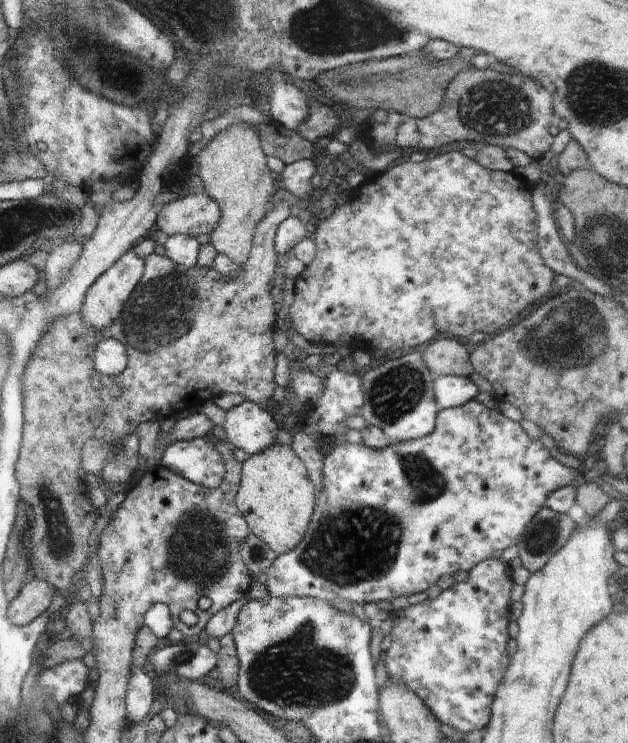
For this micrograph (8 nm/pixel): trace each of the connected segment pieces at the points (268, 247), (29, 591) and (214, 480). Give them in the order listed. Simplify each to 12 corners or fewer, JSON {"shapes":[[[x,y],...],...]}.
{"shapes":[[[280,194],[241,274],[157,253],[99,340],[104,444],[277,386]],[[40,576],[30,577],[9,601],[15,625],[30,624],[48,610],[57,591]],[[205,437],[166,446],[162,466],[211,489],[226,472]]]}

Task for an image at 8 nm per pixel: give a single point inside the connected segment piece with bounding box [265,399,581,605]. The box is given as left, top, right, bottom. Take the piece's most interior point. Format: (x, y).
(388, 523)

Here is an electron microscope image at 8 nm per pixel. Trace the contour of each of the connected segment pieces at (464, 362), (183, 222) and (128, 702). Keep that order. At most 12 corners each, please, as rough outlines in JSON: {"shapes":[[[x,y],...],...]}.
{"shapes":[[[450,337],[430,341],[421,355],[437,376],[475,372],[466,345]],[[204,192],[160,206],[167,236],[210,234],[222,216]],[[130,666],[125,709],[139,723],[154,700],[147,666]]]}

